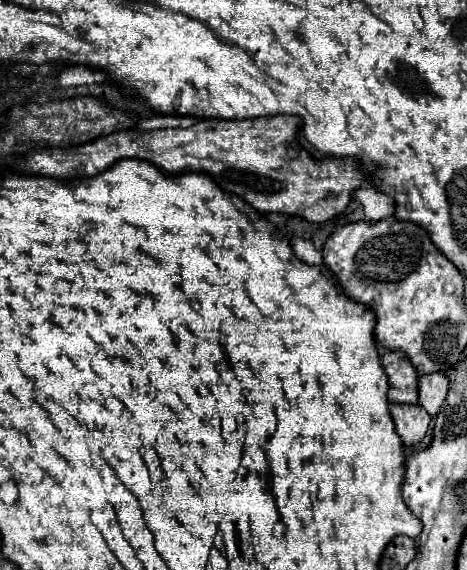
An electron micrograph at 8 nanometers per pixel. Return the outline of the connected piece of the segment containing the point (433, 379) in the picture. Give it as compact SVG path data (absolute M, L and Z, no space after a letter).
M432 373L426 377L420 377L418 389L420 389L420 405L428 411L428 415L436 417L442 409L442 403L448 395L450 379L444 373Z

